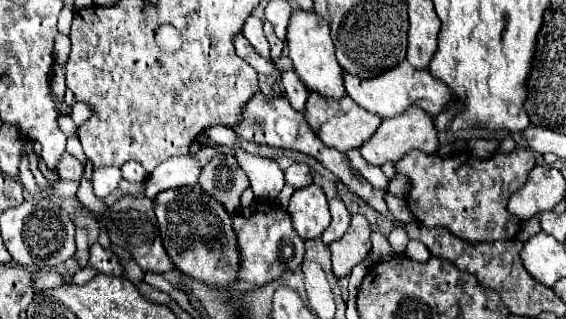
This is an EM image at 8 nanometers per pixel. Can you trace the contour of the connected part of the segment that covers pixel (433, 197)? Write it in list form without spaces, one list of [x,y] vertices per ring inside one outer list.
[[[514,149],[512,153],[494,153],[490,159],[474,159],[470,153],[460,153],[452,157],[438,157],[438,155],[424,155],[422,151],[410,151],[406,159],[400,159],[396,163],[396,171],[410,177],[410,193],[406,197],[408,209],[412,211],[414,219],[420,221],[424,227],[446,227],[452,235],[458,239],[470,241],[470,243],[492,243],[492,241],[510,241],[520,231],[520,219],[508,213],[506,203],[512,193],[516,193],[520,187],[524,187],[530,171],[534,169],[536,159],[532,151],[528,149]]]

